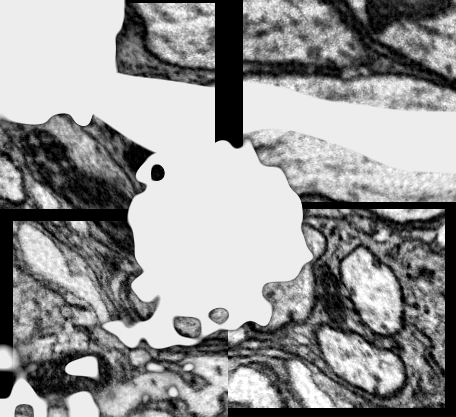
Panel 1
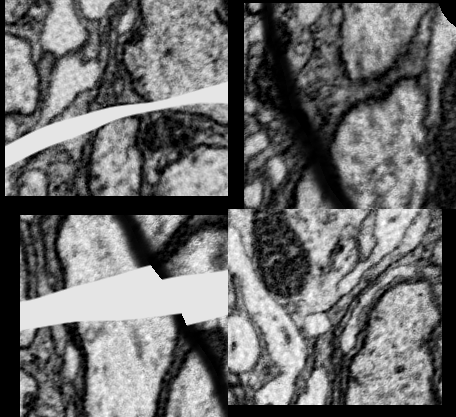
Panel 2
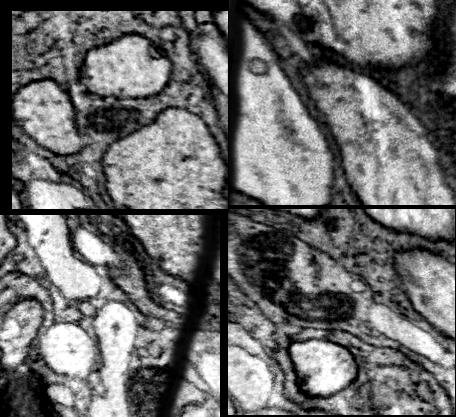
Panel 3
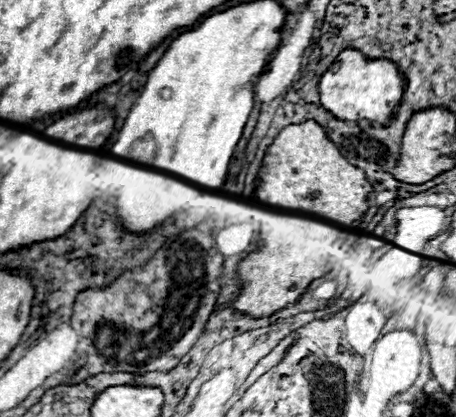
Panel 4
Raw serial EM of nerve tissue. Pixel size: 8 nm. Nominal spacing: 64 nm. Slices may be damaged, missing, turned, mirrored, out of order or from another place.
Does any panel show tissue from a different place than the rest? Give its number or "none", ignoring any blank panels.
none

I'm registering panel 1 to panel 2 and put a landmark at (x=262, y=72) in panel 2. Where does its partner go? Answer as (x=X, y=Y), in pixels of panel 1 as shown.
(x=117, y=244)

